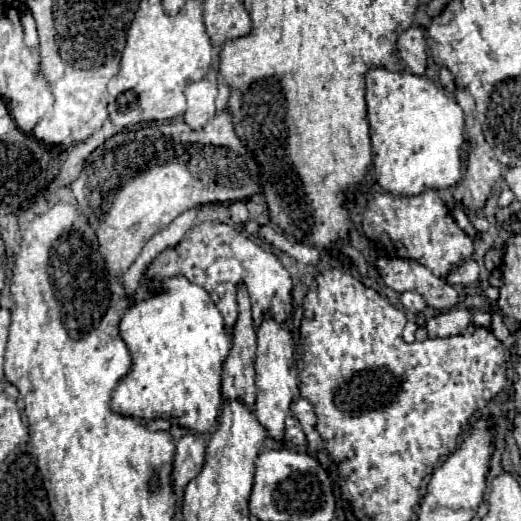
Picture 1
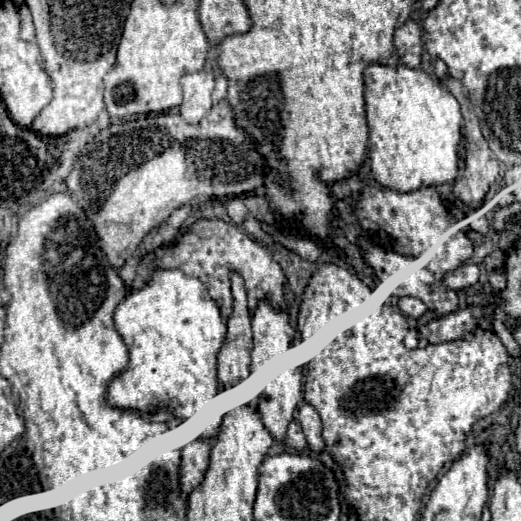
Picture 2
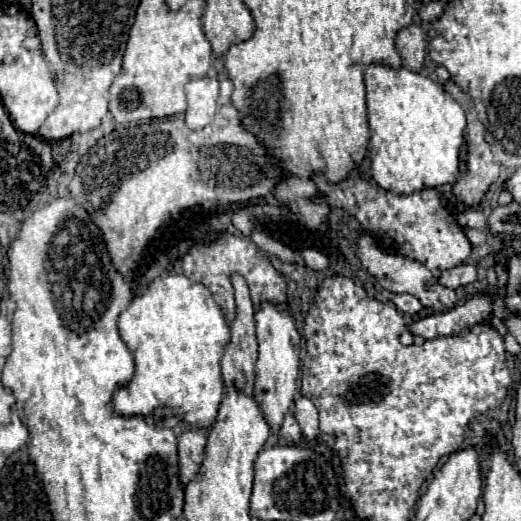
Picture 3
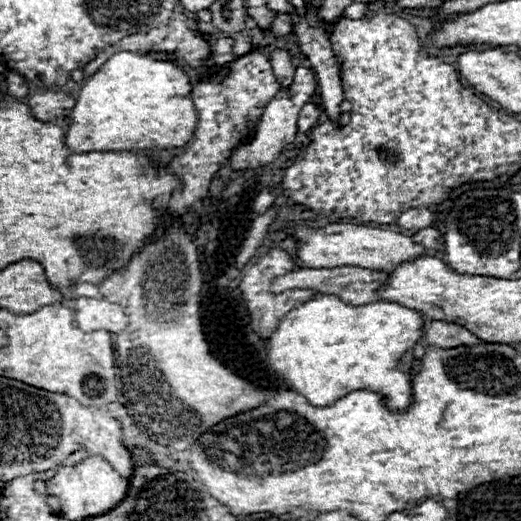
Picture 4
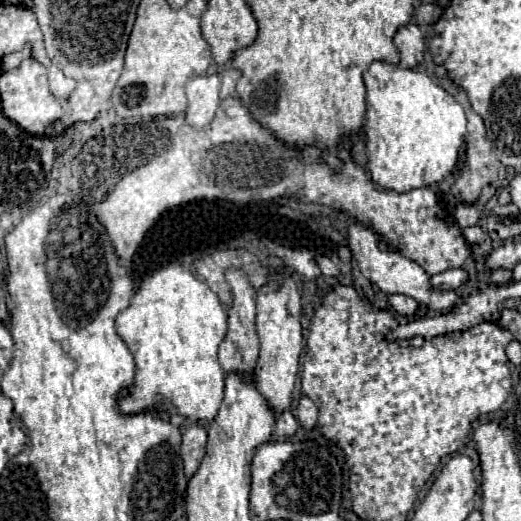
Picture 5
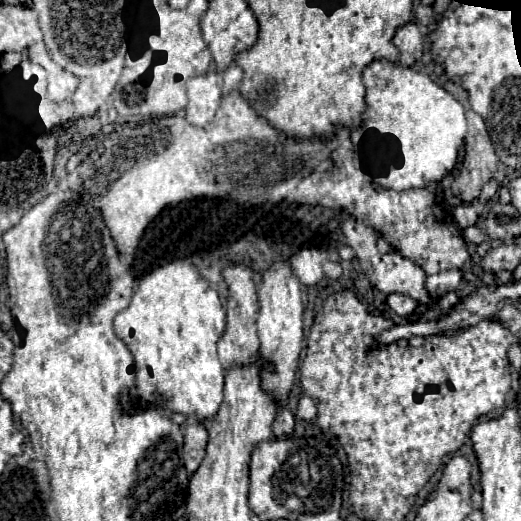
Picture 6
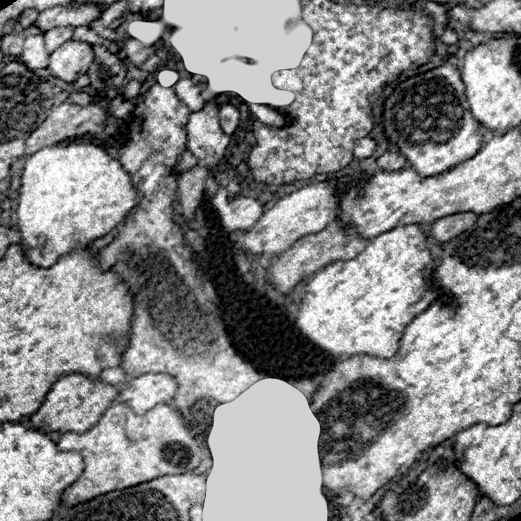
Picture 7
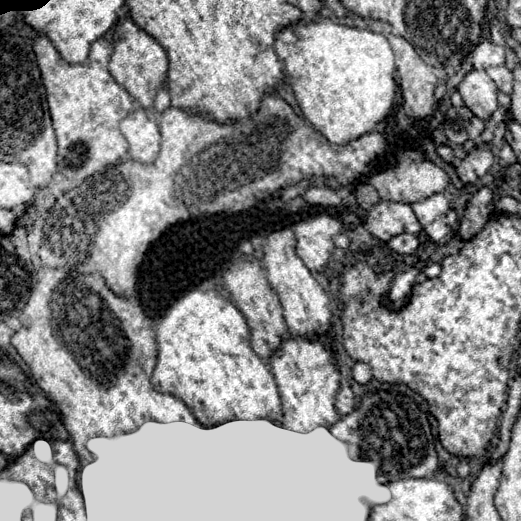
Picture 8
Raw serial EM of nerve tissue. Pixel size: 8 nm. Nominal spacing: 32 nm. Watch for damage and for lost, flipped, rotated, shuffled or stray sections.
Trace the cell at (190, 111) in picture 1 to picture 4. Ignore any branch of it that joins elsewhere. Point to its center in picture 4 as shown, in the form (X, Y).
(91, 313)

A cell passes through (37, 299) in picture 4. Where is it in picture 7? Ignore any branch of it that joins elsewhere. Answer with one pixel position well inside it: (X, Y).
(75, 402)

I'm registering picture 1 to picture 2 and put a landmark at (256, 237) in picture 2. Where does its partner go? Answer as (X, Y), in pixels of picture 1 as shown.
(260, 244)

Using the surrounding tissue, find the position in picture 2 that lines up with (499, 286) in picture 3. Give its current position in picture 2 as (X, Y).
(500, 288)

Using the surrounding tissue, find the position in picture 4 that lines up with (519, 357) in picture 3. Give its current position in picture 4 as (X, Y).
(364, 5)

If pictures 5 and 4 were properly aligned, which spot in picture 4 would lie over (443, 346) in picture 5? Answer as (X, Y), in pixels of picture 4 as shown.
(351, 80)

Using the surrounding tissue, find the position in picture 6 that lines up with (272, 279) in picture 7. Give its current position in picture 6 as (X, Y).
(239, 261)

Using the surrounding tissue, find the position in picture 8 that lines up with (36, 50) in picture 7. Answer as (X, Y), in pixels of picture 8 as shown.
(492, 58)

